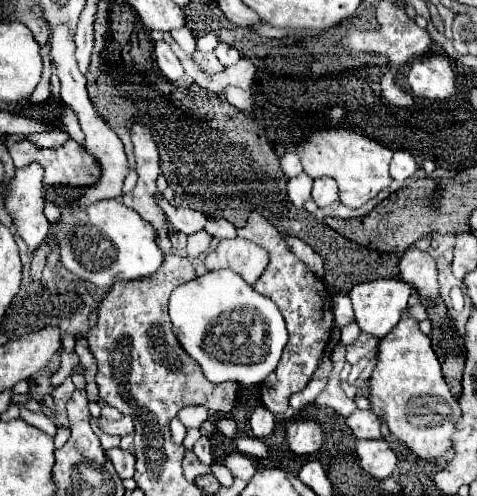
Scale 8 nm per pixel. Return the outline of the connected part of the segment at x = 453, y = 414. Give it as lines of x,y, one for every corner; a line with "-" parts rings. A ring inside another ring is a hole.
409,309
403,311
403,317
393,331
379,341
377,365
369,387
373,411
385,419
389,431
417,457
435,461
453,449
451,439
457,431
457,421
461,419
459,403
441,375
441,365
433,353
431,339
419,329
419,321

